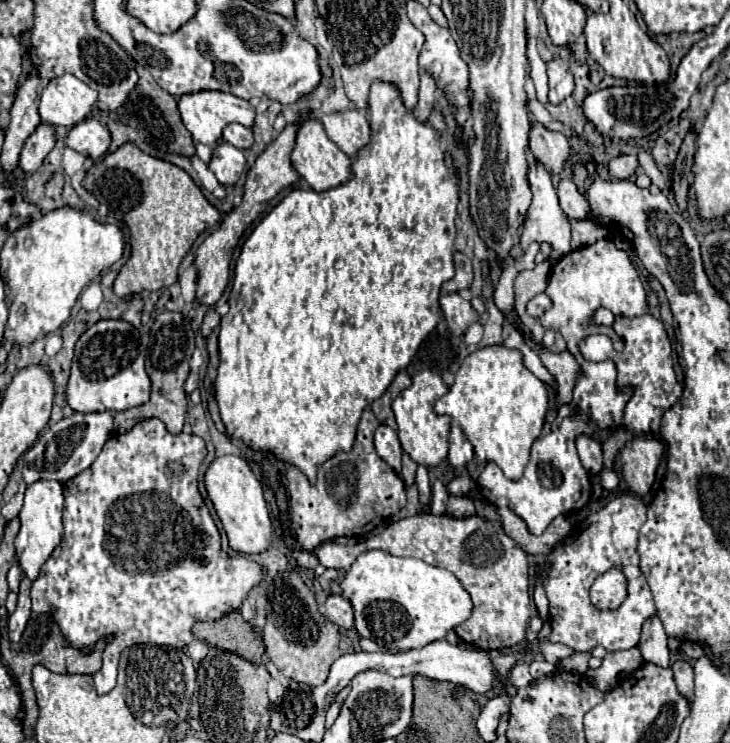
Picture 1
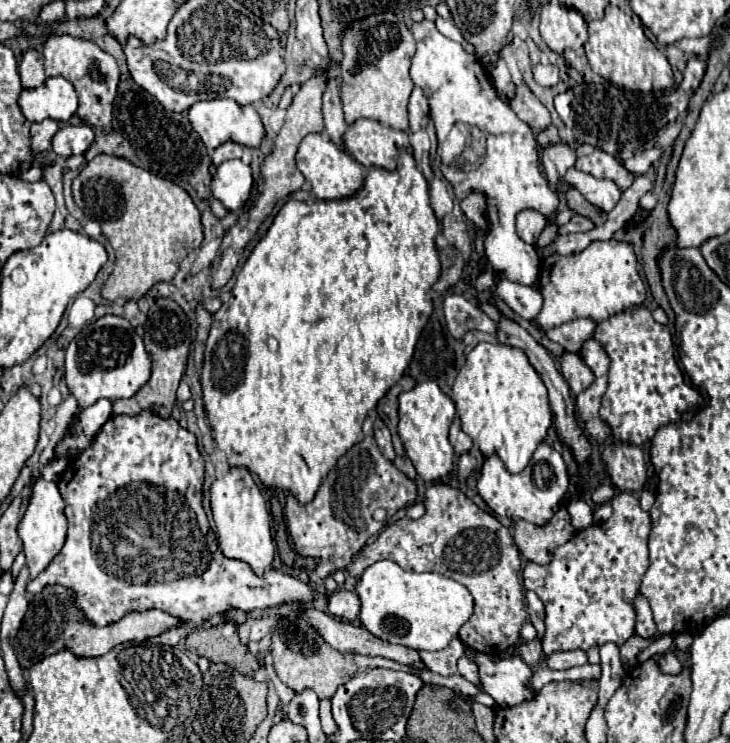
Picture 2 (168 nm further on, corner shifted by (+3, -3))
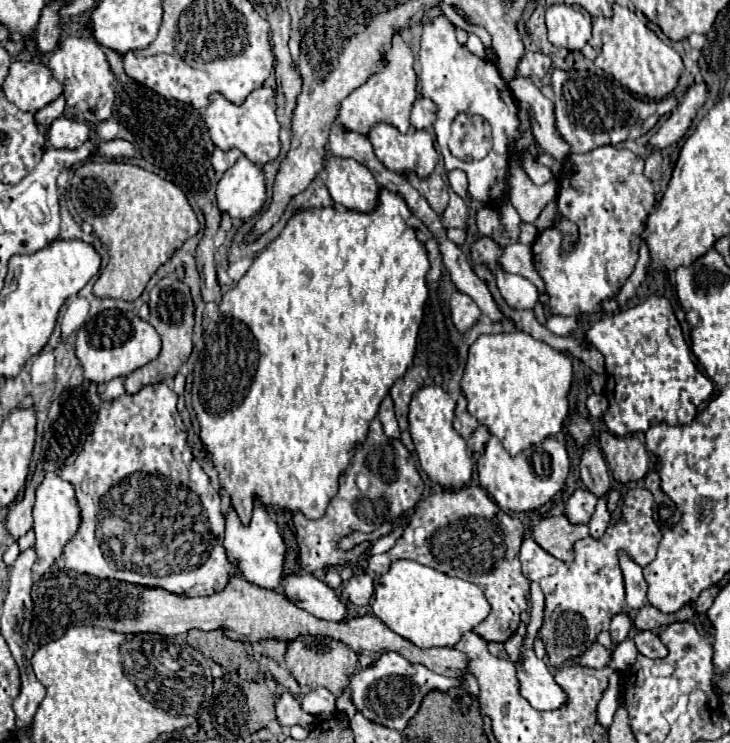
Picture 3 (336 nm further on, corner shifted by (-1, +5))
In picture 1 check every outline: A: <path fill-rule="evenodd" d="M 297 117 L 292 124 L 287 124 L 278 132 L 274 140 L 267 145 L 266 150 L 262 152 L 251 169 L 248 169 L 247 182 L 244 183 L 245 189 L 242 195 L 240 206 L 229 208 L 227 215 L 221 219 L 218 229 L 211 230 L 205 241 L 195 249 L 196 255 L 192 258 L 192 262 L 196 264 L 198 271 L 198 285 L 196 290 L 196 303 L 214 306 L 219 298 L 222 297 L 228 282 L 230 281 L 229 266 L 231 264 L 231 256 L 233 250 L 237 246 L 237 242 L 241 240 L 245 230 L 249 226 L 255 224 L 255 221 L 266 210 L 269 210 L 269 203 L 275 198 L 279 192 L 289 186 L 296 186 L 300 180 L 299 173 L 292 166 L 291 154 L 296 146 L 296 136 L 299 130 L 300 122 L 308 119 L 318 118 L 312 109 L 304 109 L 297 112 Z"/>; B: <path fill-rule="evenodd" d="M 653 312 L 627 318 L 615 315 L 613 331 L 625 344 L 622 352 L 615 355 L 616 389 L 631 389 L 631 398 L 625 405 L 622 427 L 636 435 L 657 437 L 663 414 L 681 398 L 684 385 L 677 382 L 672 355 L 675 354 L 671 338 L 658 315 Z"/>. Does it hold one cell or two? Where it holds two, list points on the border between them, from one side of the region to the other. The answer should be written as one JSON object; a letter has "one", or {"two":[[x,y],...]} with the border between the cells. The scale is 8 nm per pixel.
{"A":"one","B":"one"}

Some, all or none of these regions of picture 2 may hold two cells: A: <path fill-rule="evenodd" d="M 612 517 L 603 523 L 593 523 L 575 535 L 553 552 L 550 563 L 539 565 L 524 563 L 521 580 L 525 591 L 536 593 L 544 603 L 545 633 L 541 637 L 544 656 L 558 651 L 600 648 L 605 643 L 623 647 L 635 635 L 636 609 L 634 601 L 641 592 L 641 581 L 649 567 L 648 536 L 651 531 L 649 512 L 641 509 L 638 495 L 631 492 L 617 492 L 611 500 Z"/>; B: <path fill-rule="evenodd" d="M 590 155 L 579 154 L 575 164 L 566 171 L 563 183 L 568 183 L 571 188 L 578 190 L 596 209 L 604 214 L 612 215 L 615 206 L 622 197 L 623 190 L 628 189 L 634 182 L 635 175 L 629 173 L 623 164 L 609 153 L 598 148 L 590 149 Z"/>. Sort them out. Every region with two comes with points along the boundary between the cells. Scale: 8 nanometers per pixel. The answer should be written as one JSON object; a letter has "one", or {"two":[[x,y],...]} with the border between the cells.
{"A":"one","B":{"two":[[573,167],[599,178],[610,178],[623,189]]}}

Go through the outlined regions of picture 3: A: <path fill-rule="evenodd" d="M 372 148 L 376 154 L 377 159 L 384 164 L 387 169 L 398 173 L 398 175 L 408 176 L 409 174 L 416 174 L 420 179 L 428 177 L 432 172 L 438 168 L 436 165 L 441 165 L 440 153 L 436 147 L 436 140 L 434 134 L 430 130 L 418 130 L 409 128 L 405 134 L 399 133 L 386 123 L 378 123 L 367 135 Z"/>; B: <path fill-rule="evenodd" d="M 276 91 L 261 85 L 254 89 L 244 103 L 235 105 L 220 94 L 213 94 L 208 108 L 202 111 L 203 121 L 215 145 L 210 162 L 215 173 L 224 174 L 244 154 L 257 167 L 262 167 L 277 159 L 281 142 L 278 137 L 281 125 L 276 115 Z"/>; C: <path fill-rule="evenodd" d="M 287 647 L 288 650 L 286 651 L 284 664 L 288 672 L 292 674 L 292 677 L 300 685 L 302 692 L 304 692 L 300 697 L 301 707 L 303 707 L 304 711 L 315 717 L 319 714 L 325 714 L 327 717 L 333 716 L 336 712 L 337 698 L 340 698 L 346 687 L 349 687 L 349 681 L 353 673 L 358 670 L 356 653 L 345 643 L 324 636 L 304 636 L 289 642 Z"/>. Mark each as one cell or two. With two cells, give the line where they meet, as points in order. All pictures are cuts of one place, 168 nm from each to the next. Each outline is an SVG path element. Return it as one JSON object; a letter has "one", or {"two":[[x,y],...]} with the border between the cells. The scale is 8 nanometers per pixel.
{"A":"one","B":{"two":[[215,148],[217,147],[221,150],[235,148],[243,153]]},"C":{"two":[[304,692],[324,686],[336,698]]}}

